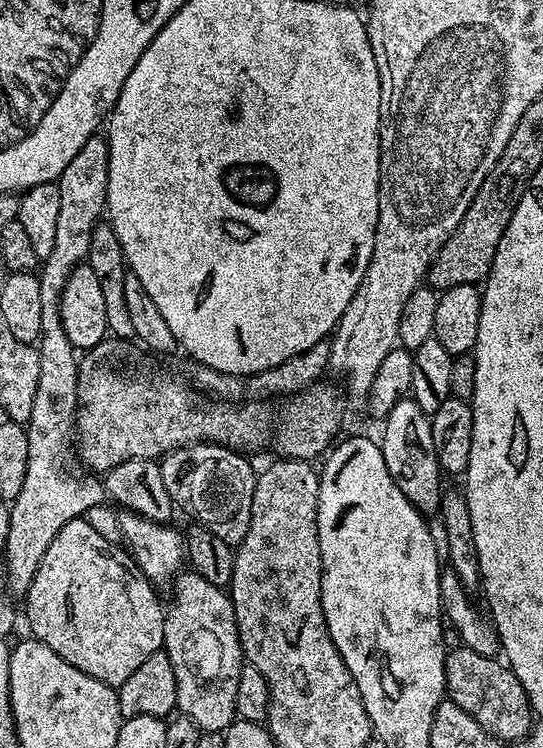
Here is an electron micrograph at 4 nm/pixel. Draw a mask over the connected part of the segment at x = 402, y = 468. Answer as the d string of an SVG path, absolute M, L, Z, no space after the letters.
M405 396L390 410L383 424L384 436L379 437L378 443L386 458L386 470L390 478L394 478L398 490L406 494L408 501L417 510L425 514L439 513L442 473L434 450L434 434L429 413L424 412L416 400Z

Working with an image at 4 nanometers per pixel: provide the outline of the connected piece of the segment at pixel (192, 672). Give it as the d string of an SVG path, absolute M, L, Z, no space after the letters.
M191 570L181 571L174 581L172 590L172 609L169 607L164 617L162 650L174 666L174 682L178 686L176 707L203 731L224 732L232 725L232 721L237 719L238 678L246 663L231 595L225 589L214 586L214 582L206 582L206 578Z

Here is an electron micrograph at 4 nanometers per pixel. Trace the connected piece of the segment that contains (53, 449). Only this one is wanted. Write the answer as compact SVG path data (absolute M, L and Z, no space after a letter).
M93 134L86 146L82 146L82 150L70 158L70 166L62 170L58 181L62 199L58 209L54 250L50 250L38 268L42 290L42 330L38 341L38 390L34 394L34 410L30 410L26 425L28 469L26 482L22 482L22 490L18 490L18 498L10 504L8 537L2 550L4 564L8 567L8 590L16 598L27 597L34 582L34 574L38 574L38 566L50 542L54 542L58 530L62 530L66 522L81 519L90 506L103 504L106 500L103 483L95 475L75 476L68 469L68 451L74 448L80 366L77 349L73 348L70 338L66 338L66 330L62 330L60 299L66 278L70 278L72 271L87 261L90 240L105 215L108 206L109 158L107 139L103 135Z

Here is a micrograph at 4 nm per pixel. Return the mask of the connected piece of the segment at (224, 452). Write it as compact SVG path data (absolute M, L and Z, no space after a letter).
M188 444L174 449L159 461L162 482L173 505L192 508L203 527L233 546L240 545L246 538L246 530L250 530L258 475L257 469L252 469L251 462L244 456L247 455L222 444Z

